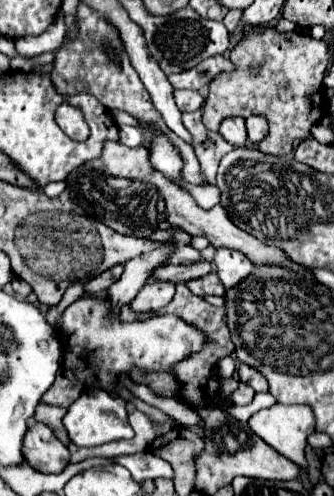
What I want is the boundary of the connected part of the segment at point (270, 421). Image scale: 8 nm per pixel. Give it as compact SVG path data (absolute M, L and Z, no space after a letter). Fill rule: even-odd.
M275 404L271 408L259 410L249 418L249 428L265 440L269 446L273 446L279 454L295 462L301 470L307 470L307 460L305 460L305 446L307 446L307 436L315 432L315 418L313 410L309 406L299 404L299 406L285 406L285 404Z

